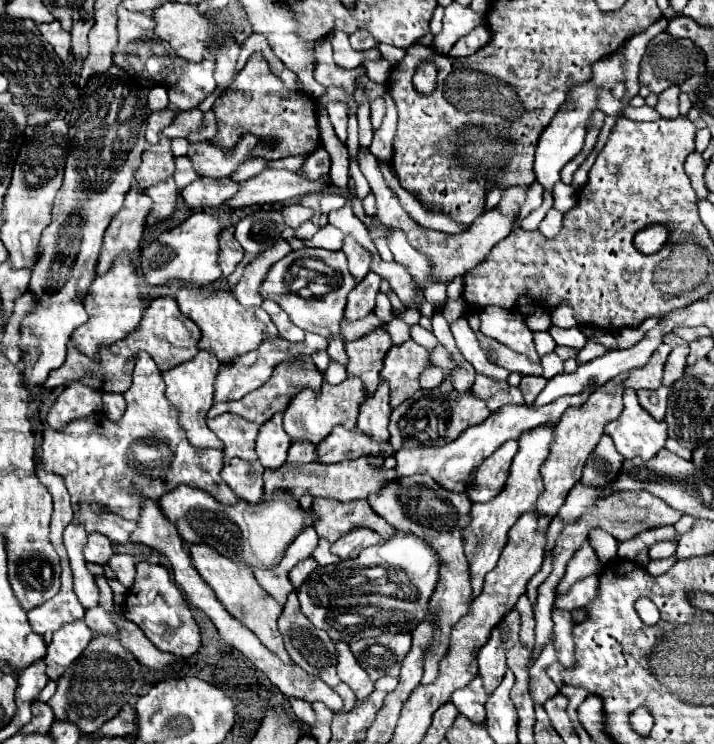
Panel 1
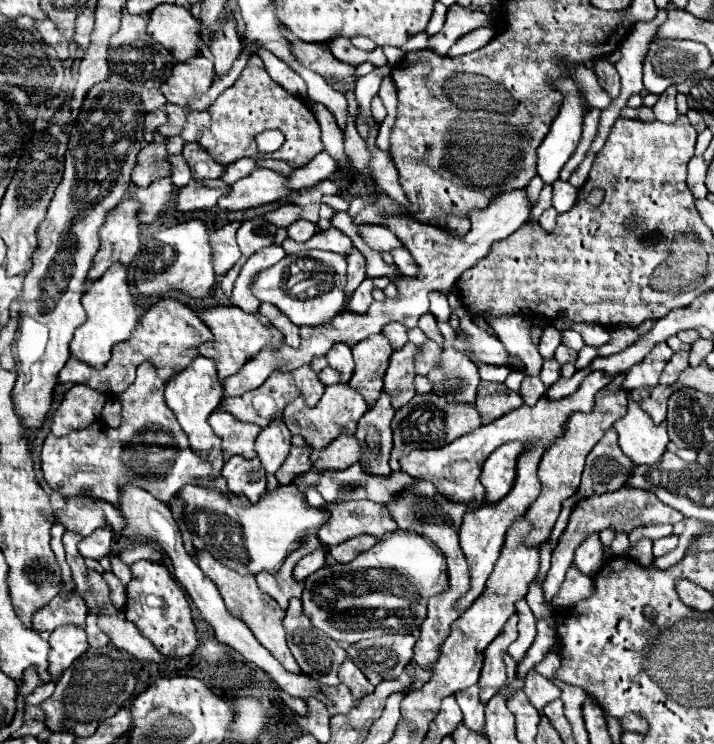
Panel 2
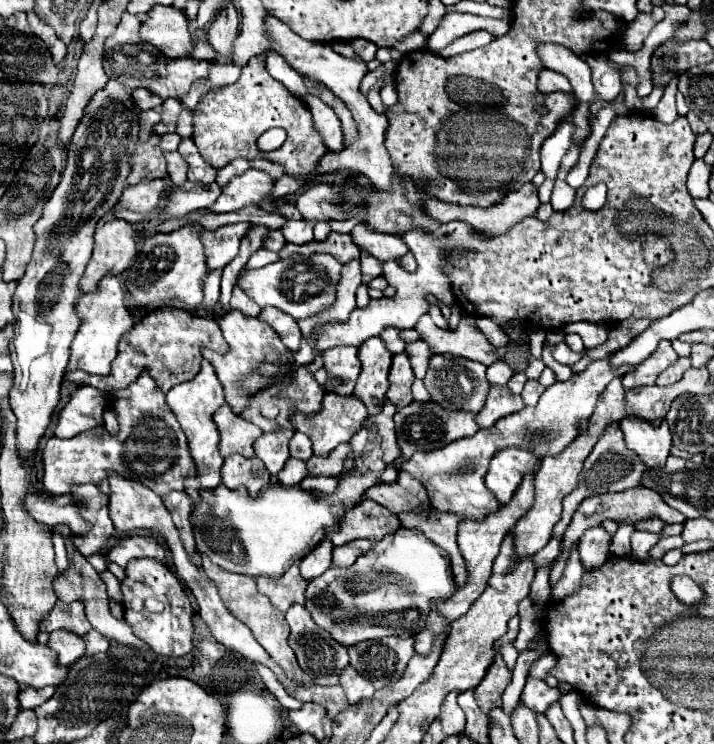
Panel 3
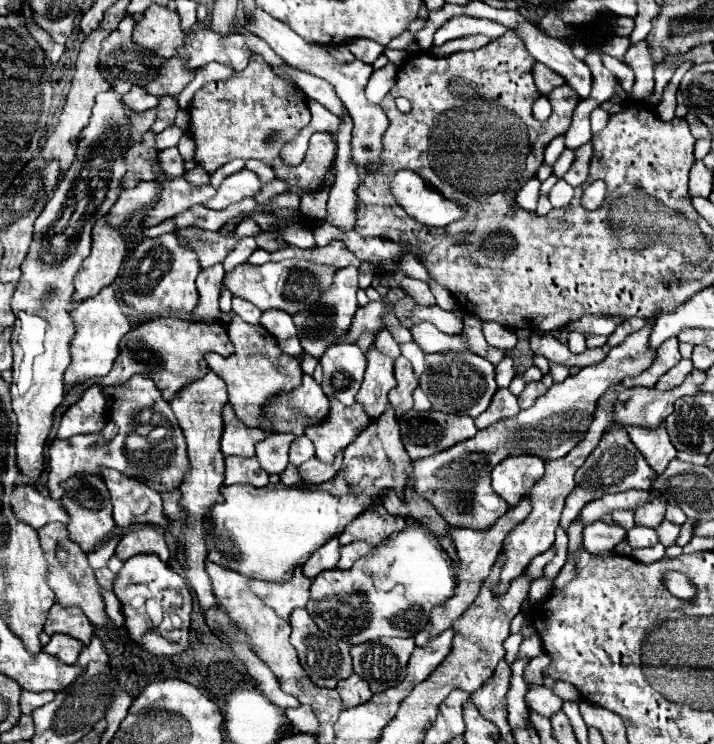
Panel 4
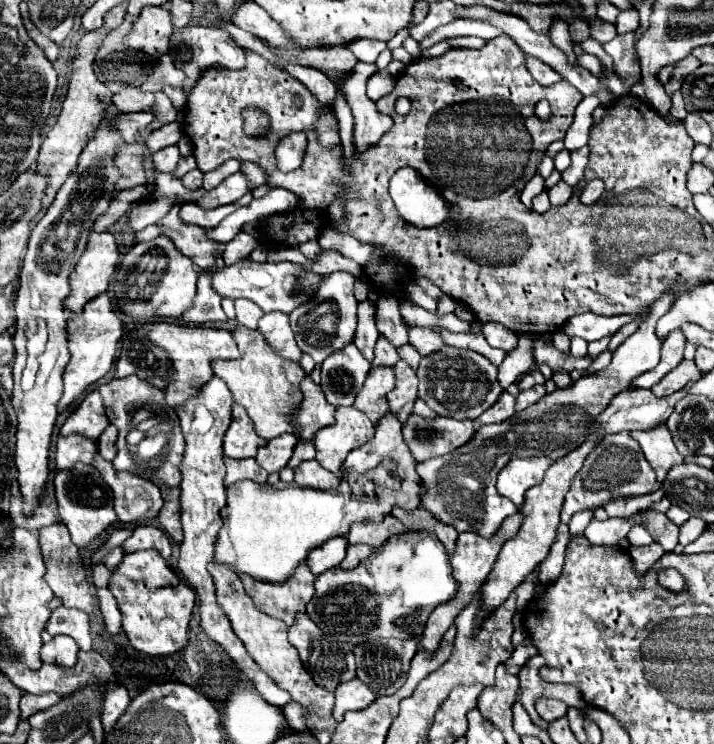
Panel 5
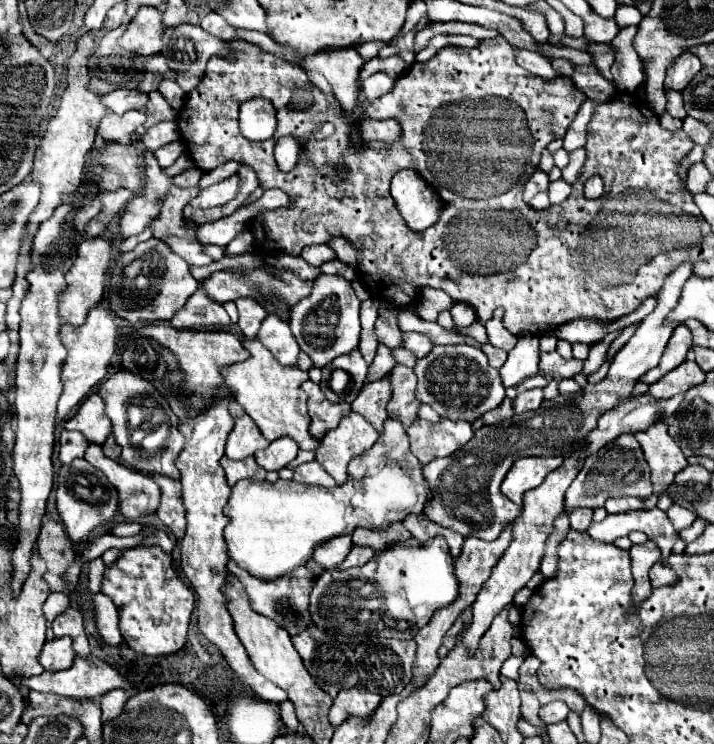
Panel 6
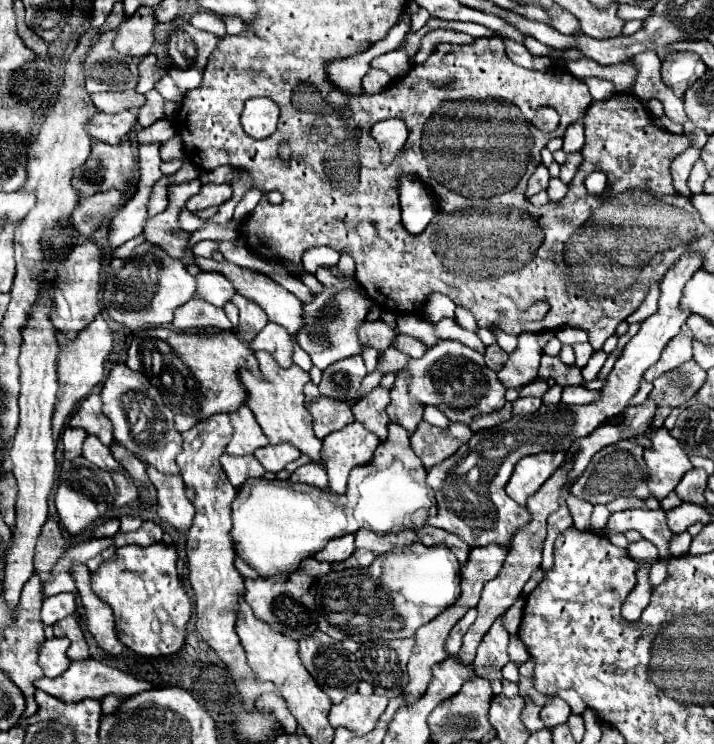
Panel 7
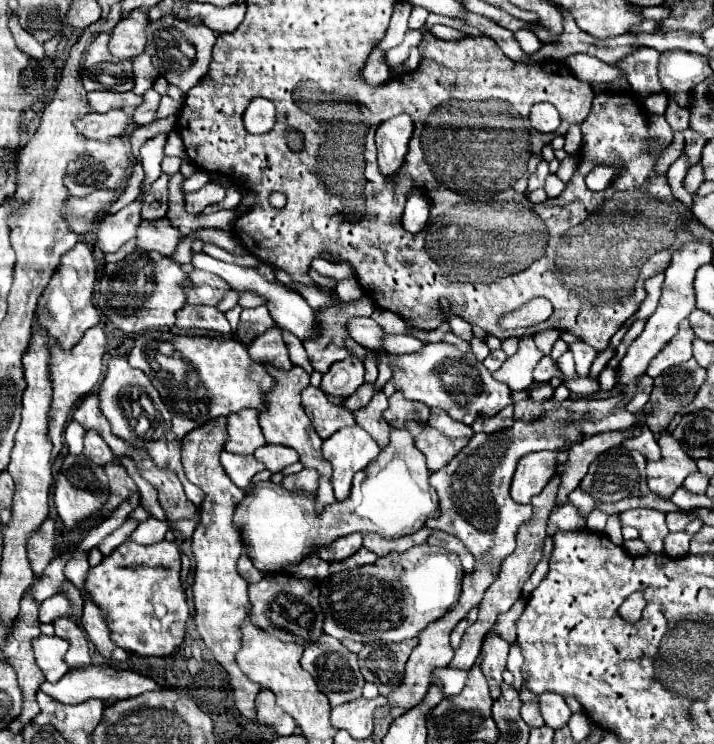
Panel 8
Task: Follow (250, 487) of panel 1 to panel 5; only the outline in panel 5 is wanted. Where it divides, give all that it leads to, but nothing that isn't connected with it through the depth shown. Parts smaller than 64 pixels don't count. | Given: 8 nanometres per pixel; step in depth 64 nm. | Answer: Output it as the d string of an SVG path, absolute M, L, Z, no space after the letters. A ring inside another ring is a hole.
M224 458L226 464L226 486L232 486L238 480L254 480L254 482L266 482L268 472L264 472L254 458L244 458L244 460L232 460Z

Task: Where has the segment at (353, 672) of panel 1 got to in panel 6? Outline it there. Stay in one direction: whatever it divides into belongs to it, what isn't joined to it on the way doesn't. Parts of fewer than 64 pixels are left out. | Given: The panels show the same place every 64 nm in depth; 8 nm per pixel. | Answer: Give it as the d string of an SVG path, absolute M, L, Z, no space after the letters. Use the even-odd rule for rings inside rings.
M360 688L344 690L334 700L328 720L332 726L338 726L348 718L360 718L362 722L368 722L376 712L376 708L380 706L380 702L382 702L382 696L372 694L368 690L360 690Z

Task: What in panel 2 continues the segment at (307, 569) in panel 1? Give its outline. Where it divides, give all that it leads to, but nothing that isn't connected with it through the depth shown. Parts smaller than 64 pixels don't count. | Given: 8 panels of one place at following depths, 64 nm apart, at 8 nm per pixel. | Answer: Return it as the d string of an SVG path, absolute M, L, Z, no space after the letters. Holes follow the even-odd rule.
M320 544L314 552L310 552L308 556L304 556L304 558L296 564L296 568L294 568L296 580L304 582L310 574L314 574L316 570L324 568L324 564L326 564L326 550L328 550L328 546L326 546L326 544Z

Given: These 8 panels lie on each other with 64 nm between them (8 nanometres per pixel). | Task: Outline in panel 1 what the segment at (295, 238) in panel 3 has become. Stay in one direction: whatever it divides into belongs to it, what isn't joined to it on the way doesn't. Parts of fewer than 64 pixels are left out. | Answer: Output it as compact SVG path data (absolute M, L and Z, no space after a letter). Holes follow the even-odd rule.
M304 222L304 224L300 224L300 226L294 230L294 236L296 236L298 240L310 240L318 230L318 226L312 224L312 222Z

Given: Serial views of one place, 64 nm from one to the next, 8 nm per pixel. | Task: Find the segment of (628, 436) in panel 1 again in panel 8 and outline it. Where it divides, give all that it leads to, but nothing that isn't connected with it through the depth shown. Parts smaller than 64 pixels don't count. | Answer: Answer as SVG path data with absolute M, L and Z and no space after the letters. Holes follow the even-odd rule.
M668 432L660 434L658 444L662 448L662 460L648 462L648 488L658 496L670 498L690 474L698 472L698 466L696 460L692 460L680 448L680 442L674 440Z

